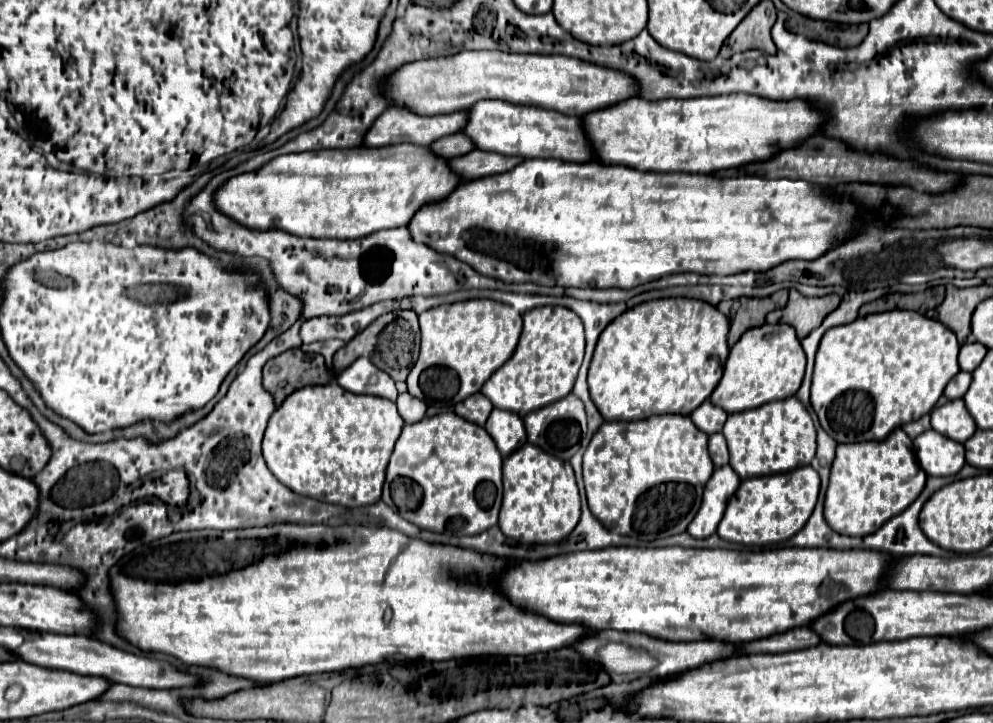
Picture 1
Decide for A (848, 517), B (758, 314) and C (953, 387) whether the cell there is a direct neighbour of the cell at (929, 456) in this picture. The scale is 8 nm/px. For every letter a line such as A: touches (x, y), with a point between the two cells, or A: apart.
A: touches (917, 459)
B: apart
C: apart

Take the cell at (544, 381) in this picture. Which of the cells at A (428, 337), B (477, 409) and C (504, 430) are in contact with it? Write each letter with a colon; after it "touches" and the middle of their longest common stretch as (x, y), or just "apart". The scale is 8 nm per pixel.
A: touches (510, 356)
B: touches (488, 399)
C: touches (510, 411)

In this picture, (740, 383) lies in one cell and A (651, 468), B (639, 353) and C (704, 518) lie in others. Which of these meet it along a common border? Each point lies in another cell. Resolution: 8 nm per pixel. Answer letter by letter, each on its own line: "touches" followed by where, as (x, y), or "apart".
A: apart
B: touches (721, 375)
C: apart

